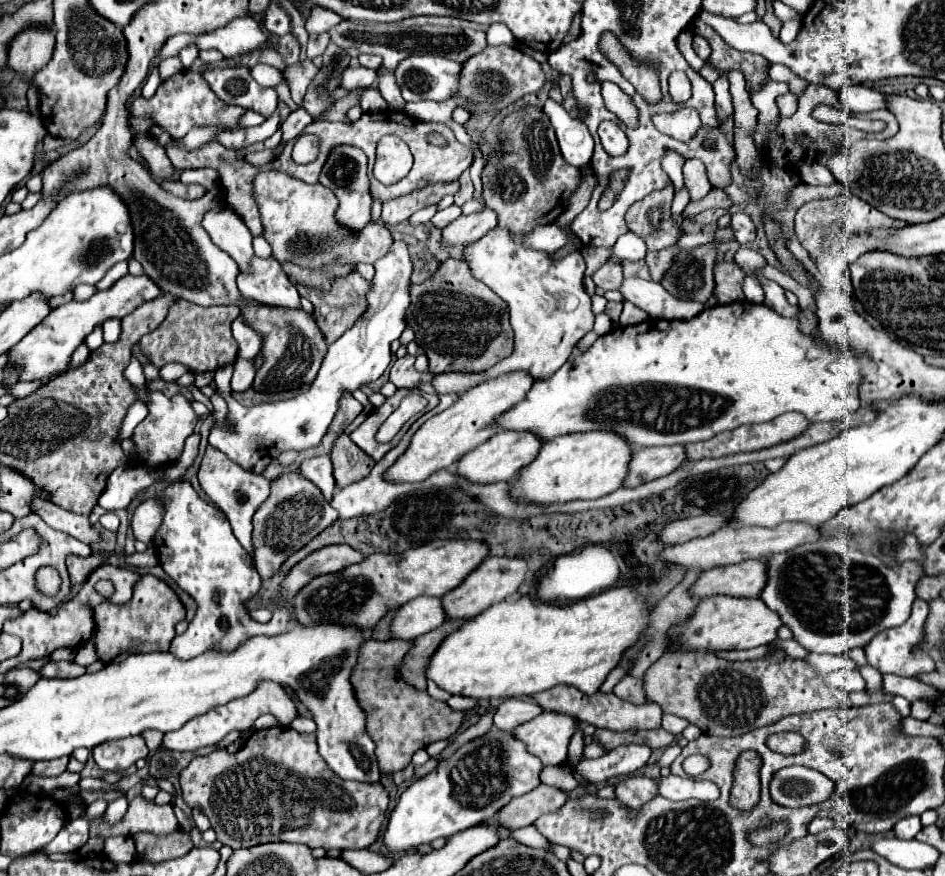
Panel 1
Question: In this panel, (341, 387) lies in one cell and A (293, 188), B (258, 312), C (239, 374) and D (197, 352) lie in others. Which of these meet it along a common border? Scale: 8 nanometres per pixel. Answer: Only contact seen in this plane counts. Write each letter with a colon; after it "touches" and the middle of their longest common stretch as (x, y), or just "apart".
A: touches (386, 251)
B: touches (320, 366)
C: touches (230, 377)
D: touches (224, 365)

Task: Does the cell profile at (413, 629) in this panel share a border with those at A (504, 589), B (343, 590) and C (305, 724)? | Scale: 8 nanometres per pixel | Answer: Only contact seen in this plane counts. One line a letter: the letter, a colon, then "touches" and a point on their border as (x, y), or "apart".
A: touches (443, 609)
B: touches (420, 596)
C: apart

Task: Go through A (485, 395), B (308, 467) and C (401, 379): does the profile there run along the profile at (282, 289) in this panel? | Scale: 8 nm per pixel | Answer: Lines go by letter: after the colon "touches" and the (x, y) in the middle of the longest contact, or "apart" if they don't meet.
A: apart
B: apart
C: apart

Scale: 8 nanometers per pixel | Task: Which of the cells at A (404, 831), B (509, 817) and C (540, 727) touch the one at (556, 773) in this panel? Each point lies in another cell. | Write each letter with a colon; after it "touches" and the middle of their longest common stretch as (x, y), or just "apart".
A: touches (539, 774)
B: touches (553, 786)
C: touches (554, 765)

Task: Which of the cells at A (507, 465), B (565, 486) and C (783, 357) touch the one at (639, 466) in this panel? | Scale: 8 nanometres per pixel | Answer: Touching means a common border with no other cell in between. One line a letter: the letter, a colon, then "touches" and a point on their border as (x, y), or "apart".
A: apart
B: touches (627, 467)
C: touches (658, 445)

